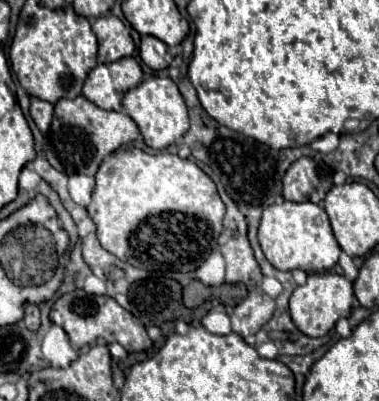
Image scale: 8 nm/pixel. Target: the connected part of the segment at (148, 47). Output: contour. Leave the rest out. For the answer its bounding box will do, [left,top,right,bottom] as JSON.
[139,35,171,71]

